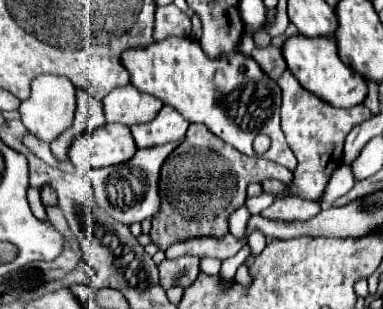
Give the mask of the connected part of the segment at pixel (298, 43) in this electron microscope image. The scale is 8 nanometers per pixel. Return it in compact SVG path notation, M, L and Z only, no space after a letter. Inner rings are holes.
M327 36L289 38L283 44L283 56L287 60L287 68L303 84L303 88L307 88L309 92L313 92L317 98L325 100L333 108L353 108L357 104L363 104L363 100L367 98L367 82L359 72L353 72L349 66L341 62L337 54L337 44L331 40L333 38L327 38Z

